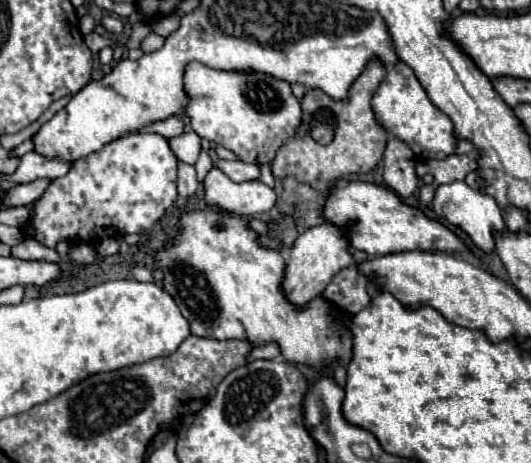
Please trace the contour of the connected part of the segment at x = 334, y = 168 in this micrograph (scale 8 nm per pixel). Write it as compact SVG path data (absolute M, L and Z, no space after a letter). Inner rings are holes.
M372 58L366 64L364 72L350 86L346 100L330 100L326 96L322 96L322 100L320 100L316 92L308 92L300 100L304 114L302 114L302 122L298 126L296 136L288 138L280 146L276 158L272 160L274 176L276 178L296 176L298 180L308 182L310 186L318 188L326 196L338 178L354 174L354 172L370 172L382 160L382 154L384 154L384 148L388 142L388 132L386 132L386 128L382 128L376 122L376 116L374 116L374 110L370 104L372 96L374 96L374 92L380 86L384 76L386 76L386 66L378 58ZM328 106L330 106L330 116L336 122L336 130L334 130L332 142L324 146L324 144L318 144L310 136L310 122L314 118L314 112L328 110Z

